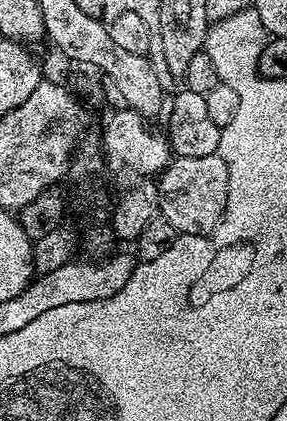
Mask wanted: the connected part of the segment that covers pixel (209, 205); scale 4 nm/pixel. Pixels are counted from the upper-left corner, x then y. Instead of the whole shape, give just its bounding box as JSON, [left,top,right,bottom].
[156,154,229,235]

